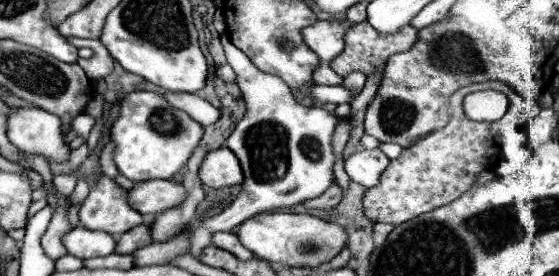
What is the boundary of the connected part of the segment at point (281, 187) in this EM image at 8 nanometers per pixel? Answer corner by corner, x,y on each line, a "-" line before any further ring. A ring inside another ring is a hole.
220,37
228,63
238,75
238,87
242,89
246,101
246,115
236,125
232,135
226,139
226,147
238,157
244,183
240,195
228,205
222,213
204,219
192,235
190,255
200,259
202,249
212,243
212,233
216,231
232,231
248,217
258,213
278,209
278,207
292,207
306,199
322,195
332,183
332,165
334,153
330,147
330,139
334,127
338,125
338,117
328,113
322,107
306,107
300,105
288,85
280,81
280,77
264,73
252,65
252,61
232,45
228,37

